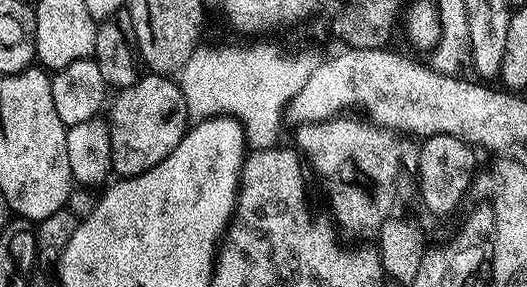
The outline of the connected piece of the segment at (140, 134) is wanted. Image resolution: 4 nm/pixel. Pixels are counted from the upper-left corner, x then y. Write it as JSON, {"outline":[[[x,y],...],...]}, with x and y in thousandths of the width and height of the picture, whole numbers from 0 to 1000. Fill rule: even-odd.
{"outline":[[[275,258],[249,303],[228,310],[213,338],[203,390],[211,453],[211,551],[224,617],[262,613],[287,578],[302,578],[361,456],[362,408],[342,289],[313,258]]]}

